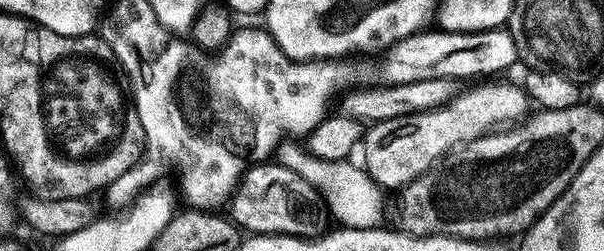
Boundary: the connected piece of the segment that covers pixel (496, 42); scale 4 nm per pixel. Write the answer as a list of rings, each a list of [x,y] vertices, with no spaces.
[[[504,27],[488,28],[482,32],[447,32],[436,30],[429,32],[422,30],[415,33],[414,36],[404,36],[402,40],[397,41],[384,53],[385,57],[381,60],[381,68],[385,71],[385,84],[406,84],[416,80],[430,80],[431,78],[447,78],[450,81],[457,82],[464,76],[485,76],[487,78],[491,72],[501,72],[504,68],[509,68],[517,60],[518,41],[515,39],[512,31]]]

